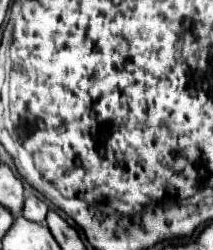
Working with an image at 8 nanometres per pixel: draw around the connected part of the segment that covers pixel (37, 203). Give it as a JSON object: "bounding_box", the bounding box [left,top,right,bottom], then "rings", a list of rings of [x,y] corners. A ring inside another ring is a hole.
{"bounding_box":[23,196,47,222],"rings":[[[27,196],[25,198],[25,208],[23,208],[23,216],[31,222],[45,222],[47,218],[47,204],[43,200],[39,200],[37,196]]]}

